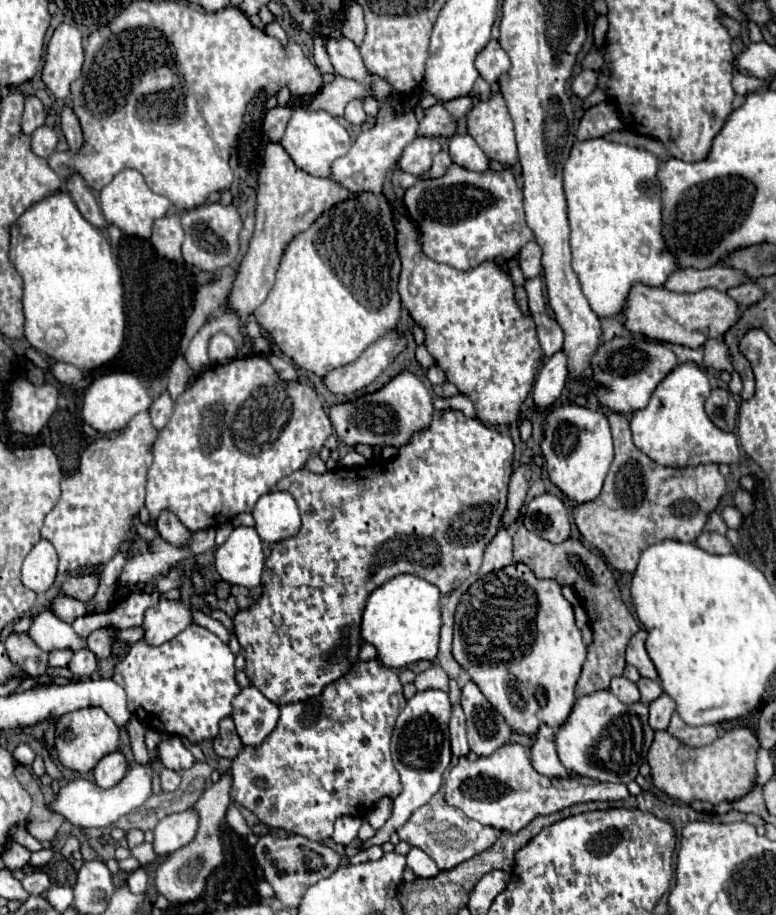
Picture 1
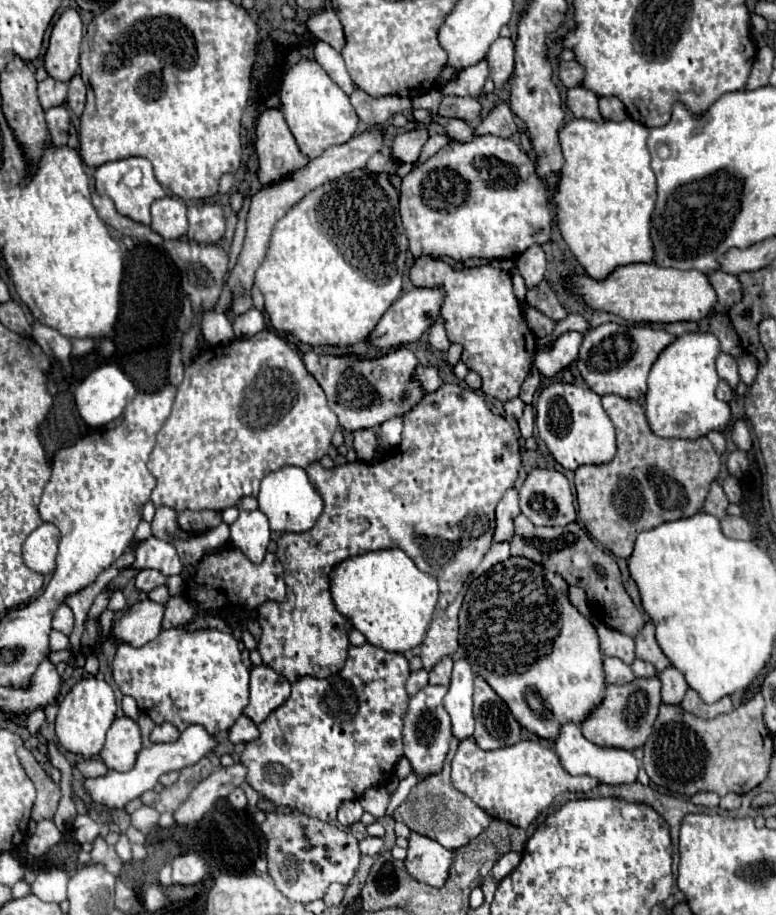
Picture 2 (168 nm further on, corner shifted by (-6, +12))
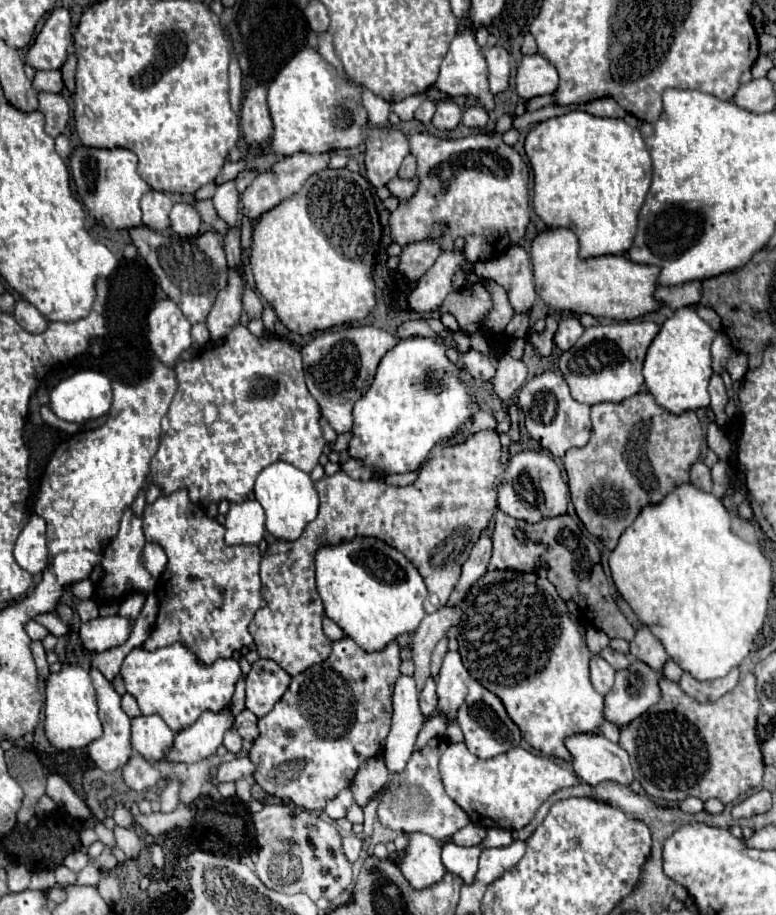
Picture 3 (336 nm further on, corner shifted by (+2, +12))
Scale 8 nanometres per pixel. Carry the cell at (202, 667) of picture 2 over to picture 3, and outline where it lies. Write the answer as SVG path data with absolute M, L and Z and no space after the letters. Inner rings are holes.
M170 644L158 650L134 648L122 662L120 676L126 692L138 700L144 716L158 714L172 732L188 728L202 712L222 712L234 694L234 686L242 676L234 658L218 658L212 664L202 664L194 650L186 644Z

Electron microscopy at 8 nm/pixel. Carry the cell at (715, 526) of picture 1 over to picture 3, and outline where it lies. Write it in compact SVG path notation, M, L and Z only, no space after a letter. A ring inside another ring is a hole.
M696 462L692 468L690 468L690 480L696 488L702 488L704 492L712 492L712 476L710 476L710 470L704 462Z

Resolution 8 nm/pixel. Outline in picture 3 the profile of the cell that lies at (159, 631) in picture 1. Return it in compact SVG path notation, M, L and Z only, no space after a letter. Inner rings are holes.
M98 616L80 626L80 644L84 650L104 652L122 646L132 634L132 620L124 616Z

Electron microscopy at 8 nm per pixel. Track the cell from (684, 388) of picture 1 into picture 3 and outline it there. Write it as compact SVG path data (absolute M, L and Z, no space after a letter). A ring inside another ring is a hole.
M692 306L678 308L674 316L660 326L658 336L648 348L642 370L646 390L654 396L660 408L666 408L666 412L674 412L674 416L680 416L682 412L696 412L698 408L710 410L710 394L708 394L708 382L712 376L710 346L714 338L716 330L712 330L694 312Z

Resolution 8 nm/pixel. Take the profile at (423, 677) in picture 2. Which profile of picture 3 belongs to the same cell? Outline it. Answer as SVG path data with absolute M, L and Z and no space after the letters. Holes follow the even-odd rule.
M400 676L394 688L392 730L384 748L384 762L390 774L402 772L412 756L416 734L422 728L418 710L418 688L412 676Z

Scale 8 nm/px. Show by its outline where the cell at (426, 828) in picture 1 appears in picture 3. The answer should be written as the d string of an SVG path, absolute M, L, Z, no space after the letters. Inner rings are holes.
M432 738L422 752L412 754L406 768L400 774L392 776L378 804L378 818L382 826L408 834L424 832L428 836L434 836L436 840L446 840L448 836L462 830L470 822L468 814L446 794L438 774L438 760L440 760L440 740Z

